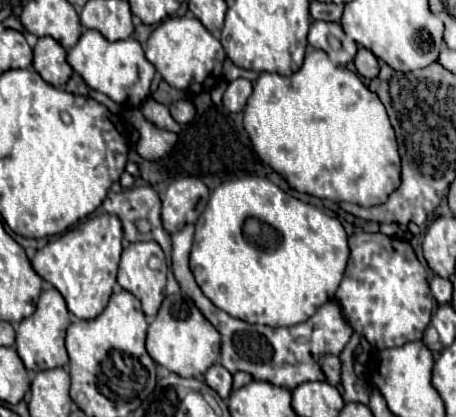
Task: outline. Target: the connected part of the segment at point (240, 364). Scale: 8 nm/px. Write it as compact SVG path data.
M187 224L183 230L179 230L177 234L171 236L173 240L173 252L171 252L171 270L173 276L179 284L179 288L197 304L197 308L203 312L203 316L217 328L217 332L221 334L223 342L221 342L221 366L225 366L231 374L235 372L247 372L253 376L253 380L263 380L263 382L271 382L283 388L297 388L303 382L311 382L311 380L325 380L325 374L317 362L319 356L325 354L333 354L339 356L341 350L345 348L345 344L349 342L353 328L343 322L343 312L339 308L339 304L335 300L329 300L327 304L323 304L311 320L307 320L305 324L299 324L297 328L269 328L269 326L253 326L249 322L237 320L233 316L229 316L227 312L219 310L197 286L197 282L193 280L193 274L189 270L189 252L191 252L191 244L193 244L193 224Z

